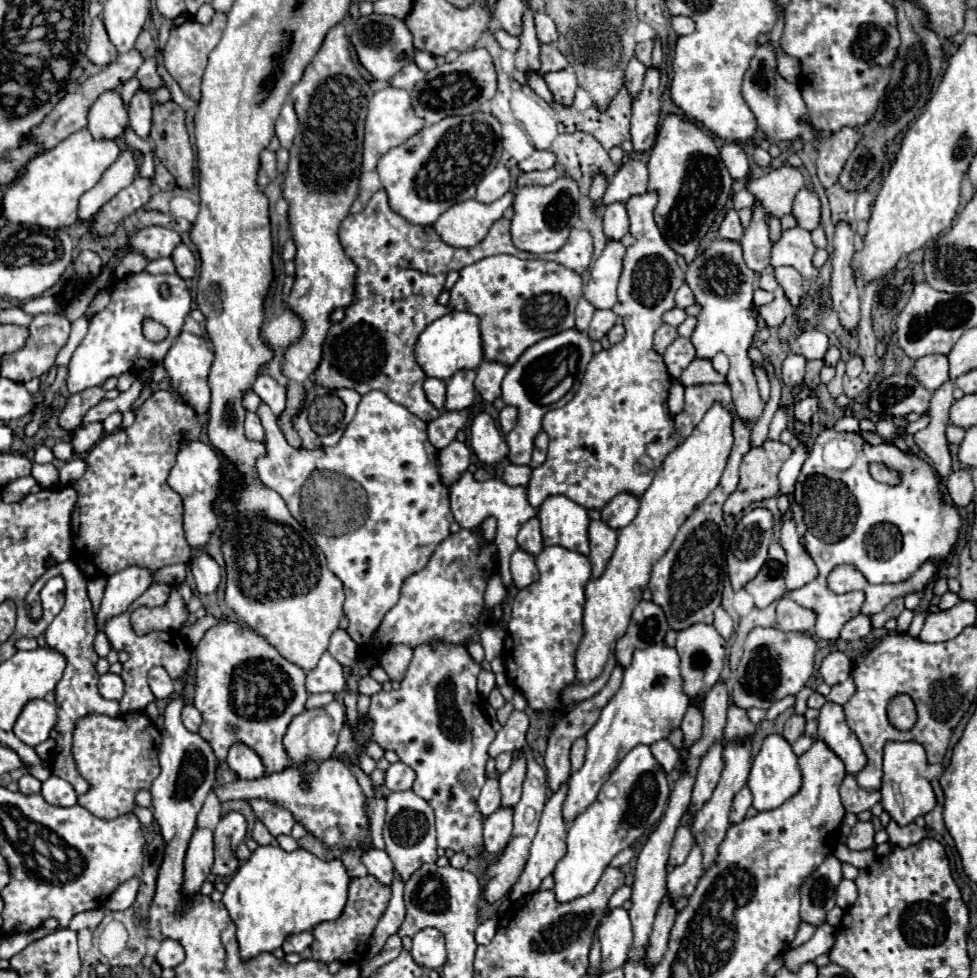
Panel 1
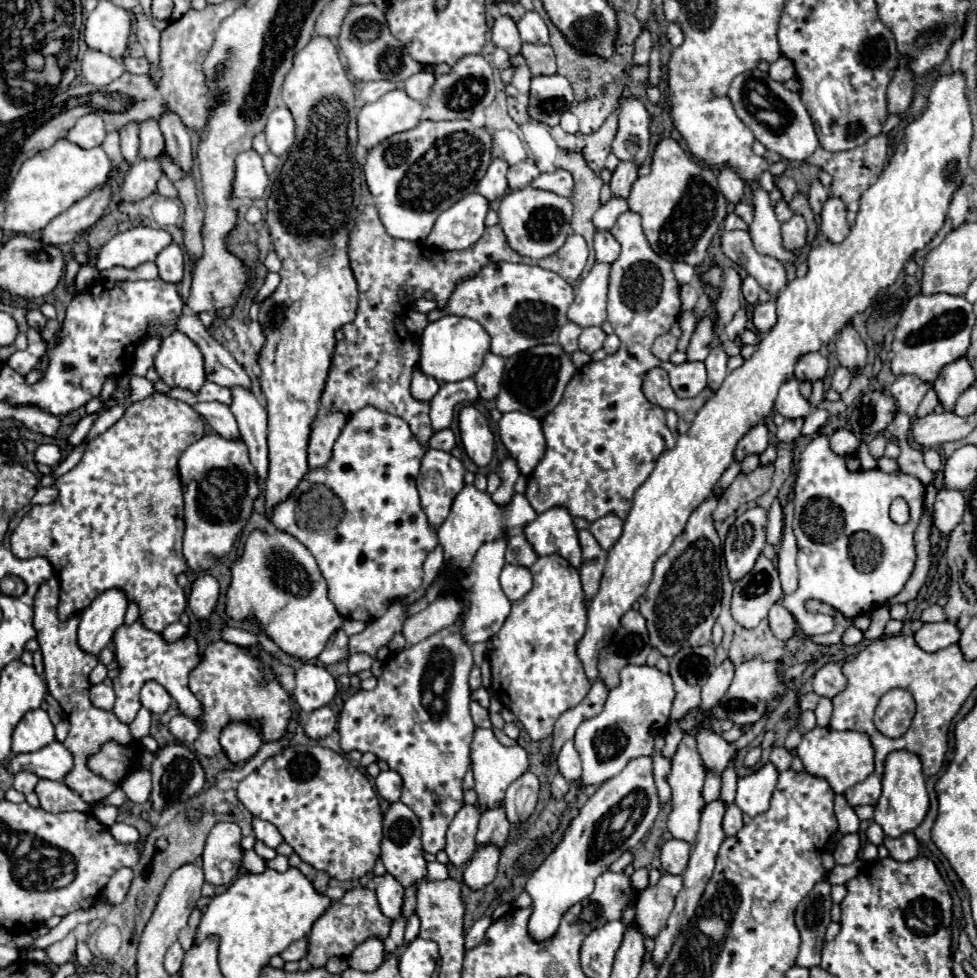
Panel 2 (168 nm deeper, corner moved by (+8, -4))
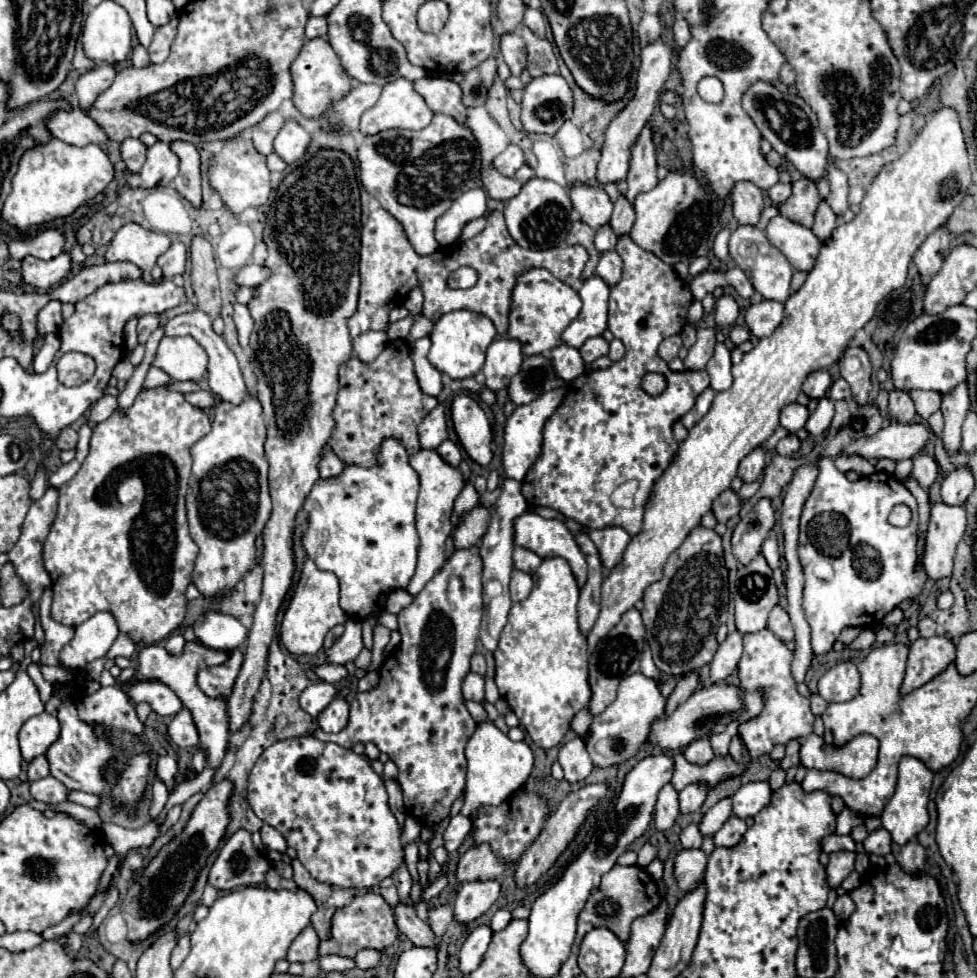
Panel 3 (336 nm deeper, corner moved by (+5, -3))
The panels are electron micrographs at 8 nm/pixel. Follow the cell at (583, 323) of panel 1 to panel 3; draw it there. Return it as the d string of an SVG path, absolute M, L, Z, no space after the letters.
M567 344L553 348L551 360L553 360L553 368L557 372L557 378L565 380L567 384L573 382L575 378L579 378L585 372L585 362L583 362L579 350L571 348Z

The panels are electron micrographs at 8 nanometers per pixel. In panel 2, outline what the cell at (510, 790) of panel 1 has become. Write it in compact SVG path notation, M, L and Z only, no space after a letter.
M500 803L494 809L484 809L480 817L480 827L476 833L476 843L494 843L502 847L506 843L506 835L510 831L510 823L506 817L506 807Z

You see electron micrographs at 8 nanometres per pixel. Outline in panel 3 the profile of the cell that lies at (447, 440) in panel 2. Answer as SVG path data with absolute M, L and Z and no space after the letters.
M445 440L445 442L437 448L437 452L439 452L439 456L441 456L447 464L459 466L459 462L461 462L461 452L459 452L459 448L457 448L451 440Z

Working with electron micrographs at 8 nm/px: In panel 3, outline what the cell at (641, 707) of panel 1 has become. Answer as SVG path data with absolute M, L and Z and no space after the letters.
M631 674L621 680L617 698L613 704L607 706L607 710L591 722L589 736L585 740L585 748L593 760L595 766L613 766L629 760L635 756L647 742L647 732L651 728L651 720L663 716L665 712L665 698L661 696L661 690L655 680L643 676L643 674Z

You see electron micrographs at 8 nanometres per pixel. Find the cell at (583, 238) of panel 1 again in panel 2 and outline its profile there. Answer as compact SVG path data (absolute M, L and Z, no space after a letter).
M368 205L350 231L348 257L360 291L358 311L356 319L342 327L344 341L336 343L320 403L328 411L344 413L354 413L364 405L376 405L380 411L402 417L410 425L416 439L422 445L428 445L428 437L432 435L432 425L428 417L430 405L424 401L416 401L410 395L410 381L414 365L420 359L420 345L416 343L416 337L408 333L402 317L408 313L412 303L420 297L426 297L436 299L438 305L444 307L456 281L472 277L480 267L492 261L524 261L530 265L540 265L548 271L558 273L568 283L574 283L586 265L588 247L584 237L570 235L560 251L556 251L552 257L536 261L520 257L516 251L512 251L502 229L496 225L486 227L482 239L466 251L438 251L424 243L390 237L376 215L376 207Z

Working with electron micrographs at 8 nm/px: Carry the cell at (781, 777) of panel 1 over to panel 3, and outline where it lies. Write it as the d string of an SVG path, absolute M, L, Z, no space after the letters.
M749 782L743 784L733 796L733 816L737 818L749 818L761 812L771 802L771 788L769 782Z

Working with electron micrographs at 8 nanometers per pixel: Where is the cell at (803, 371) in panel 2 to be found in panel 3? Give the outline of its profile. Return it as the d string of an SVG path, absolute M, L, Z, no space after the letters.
M819 370L819 372L813 372L811 376L807 376L805 384L803 384L803 392L809 396L809 398L823 398L827 396L827 390L831 386L831 376L827 370Z

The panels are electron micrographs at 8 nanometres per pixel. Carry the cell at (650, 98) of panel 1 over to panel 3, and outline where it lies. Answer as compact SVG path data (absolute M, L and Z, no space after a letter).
M621 196L617 202L615 202L615 210L613 210L613 216L611 216L611 230L617 234L617 236L625 236L631 232L631 226L633 226L633 220L635 220L635 212L633 212L633 204L627 204L627 198Z

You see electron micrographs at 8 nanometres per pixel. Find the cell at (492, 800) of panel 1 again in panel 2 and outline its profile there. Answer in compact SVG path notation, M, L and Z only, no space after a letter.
M464 805L452 819L444 849L452 865L460 867L472 859L472 853L476 851L478 819L480 819L480 809L476 805Z

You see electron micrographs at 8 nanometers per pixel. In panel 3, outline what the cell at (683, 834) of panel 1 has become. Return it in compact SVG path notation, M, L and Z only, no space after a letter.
M681 850L675 858L675 878L683 892L691 892L703 880L707 854L703 850Z

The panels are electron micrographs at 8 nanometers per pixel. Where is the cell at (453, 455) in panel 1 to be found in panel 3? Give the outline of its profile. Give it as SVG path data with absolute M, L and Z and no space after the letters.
M419 450L417 454L409 456L411 468L419 474L419 498L417 498L417 534L419 534L419 550L417 550L417 570L405 588L411 596L419 594L427 580L439 572L445 564L445 540L451 532L451 510L453 502L463 490L463 476L461 472L443 462L435 450Z

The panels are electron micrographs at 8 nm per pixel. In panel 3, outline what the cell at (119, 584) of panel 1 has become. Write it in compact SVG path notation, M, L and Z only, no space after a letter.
M97 612L75 628L73 640L59 652L59 664L83 670L89 662L105 656L117 636L115 618L109 612Z

